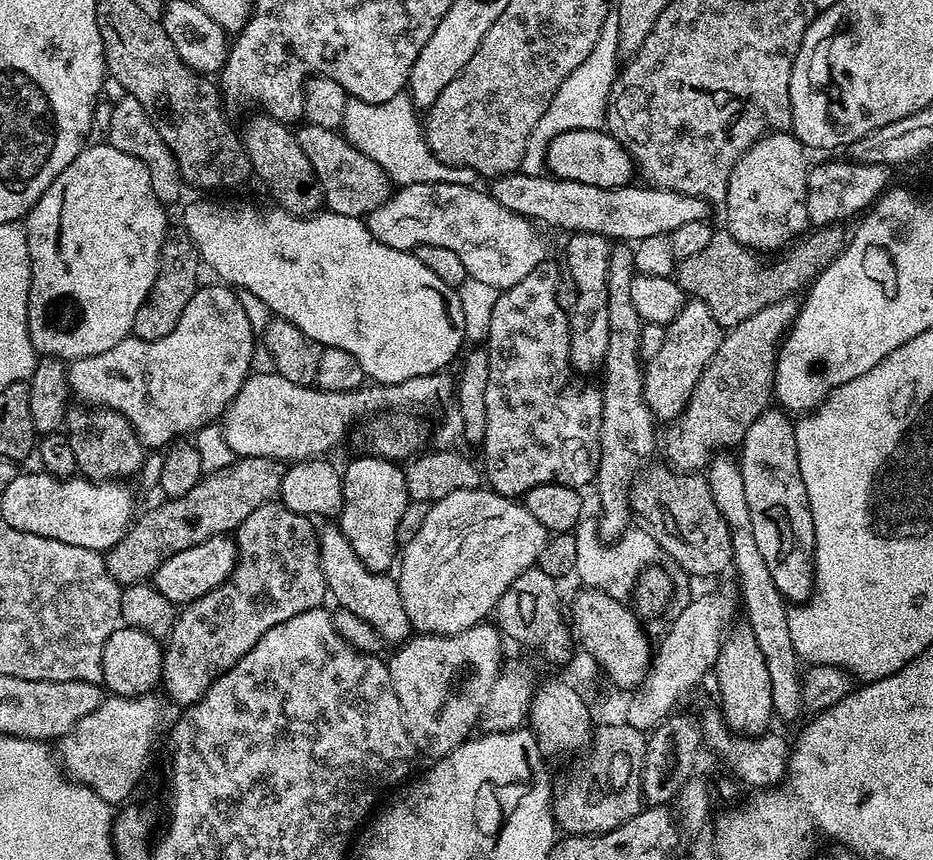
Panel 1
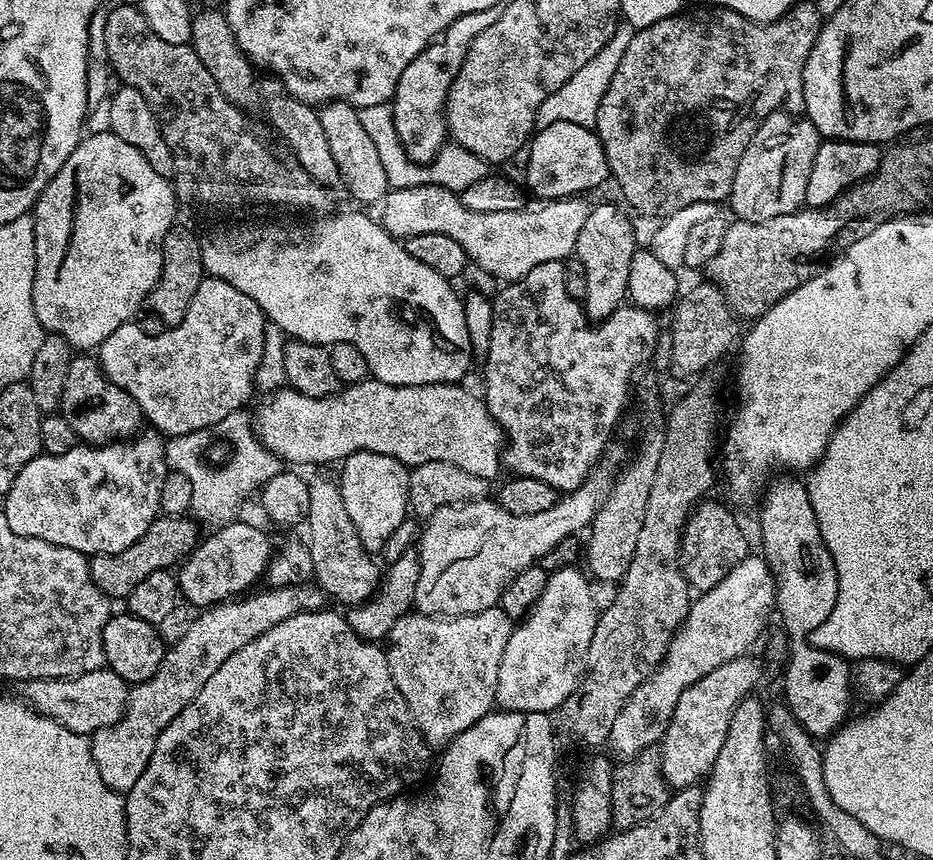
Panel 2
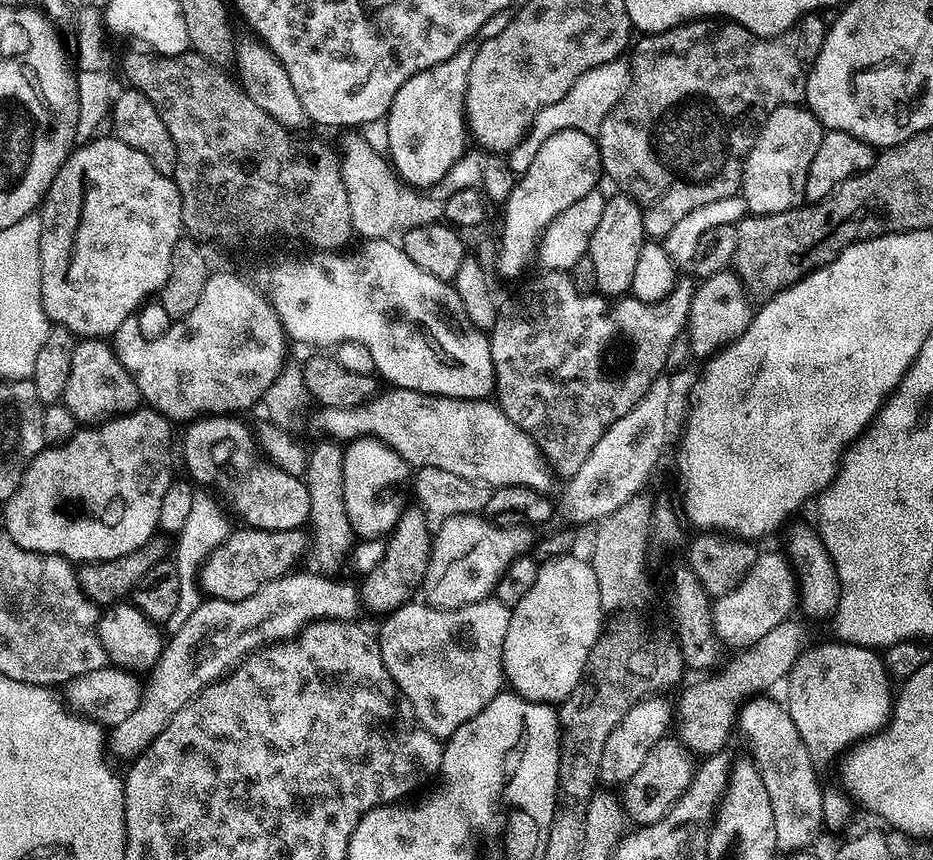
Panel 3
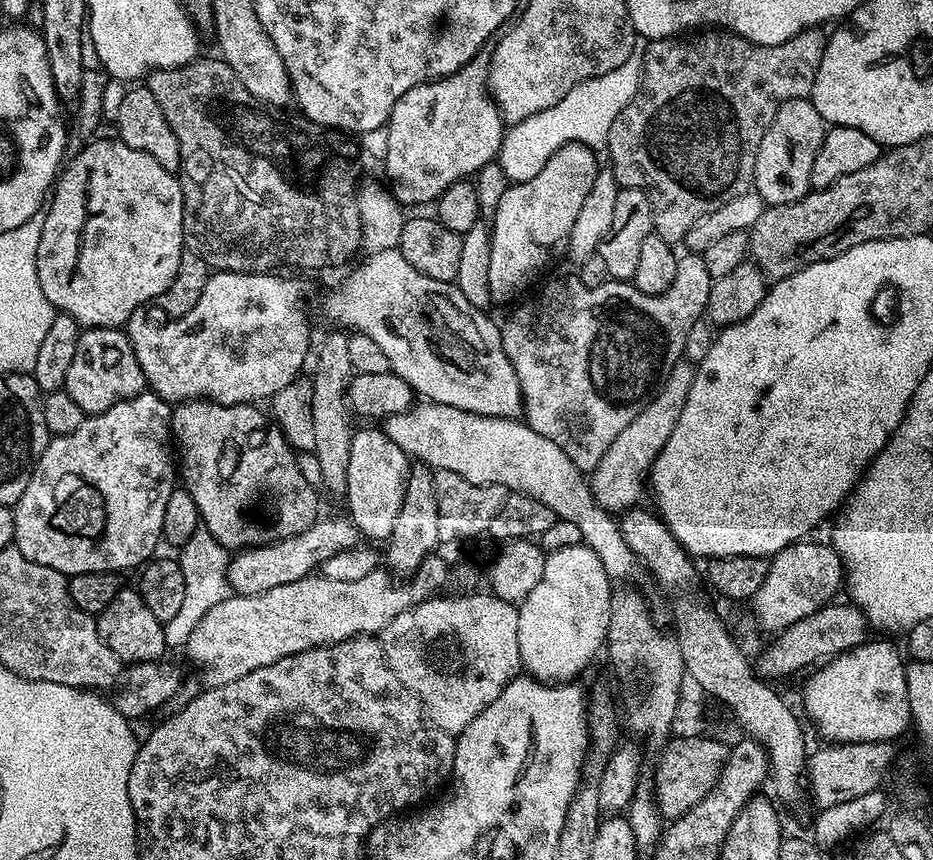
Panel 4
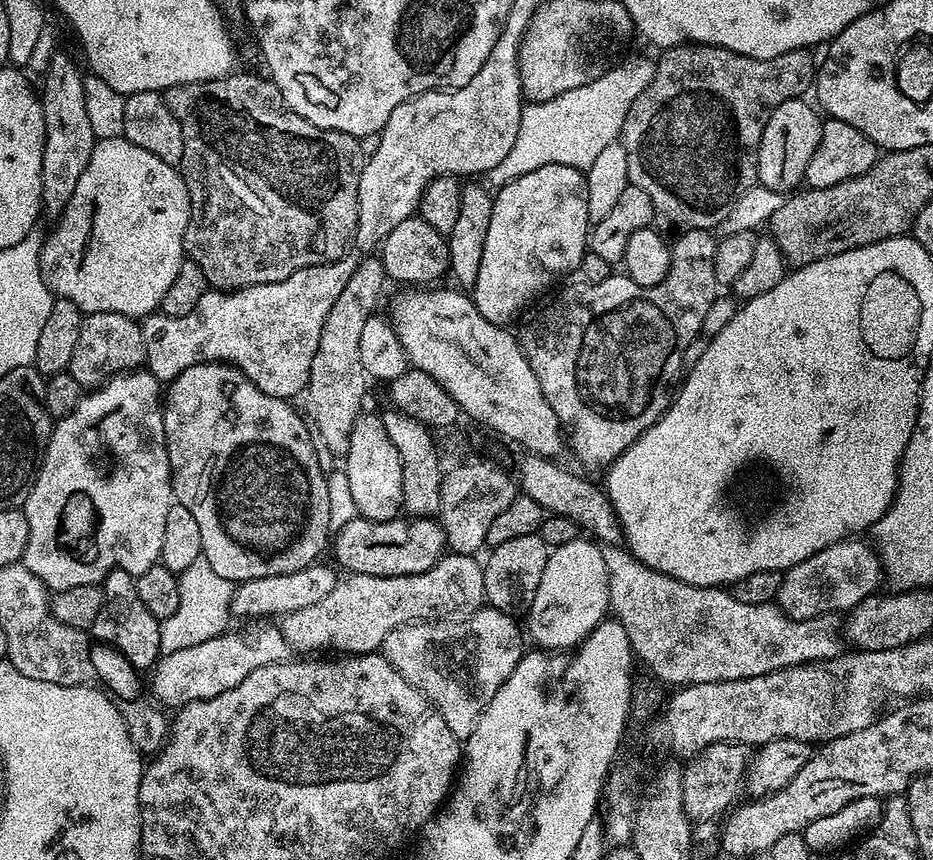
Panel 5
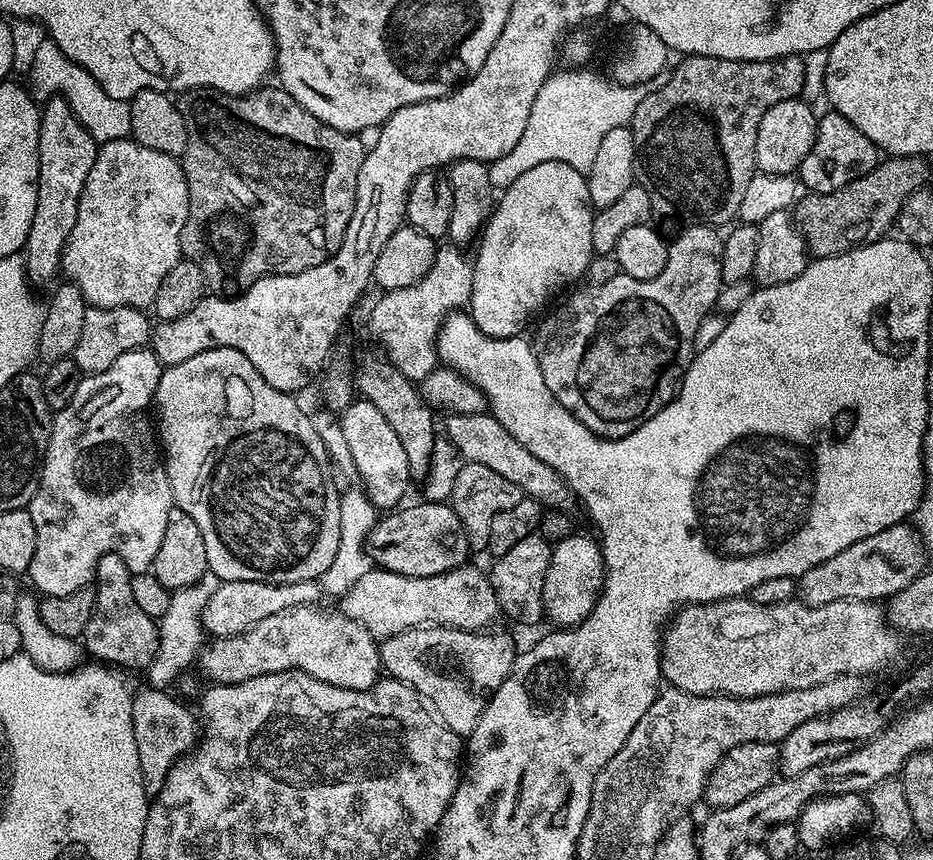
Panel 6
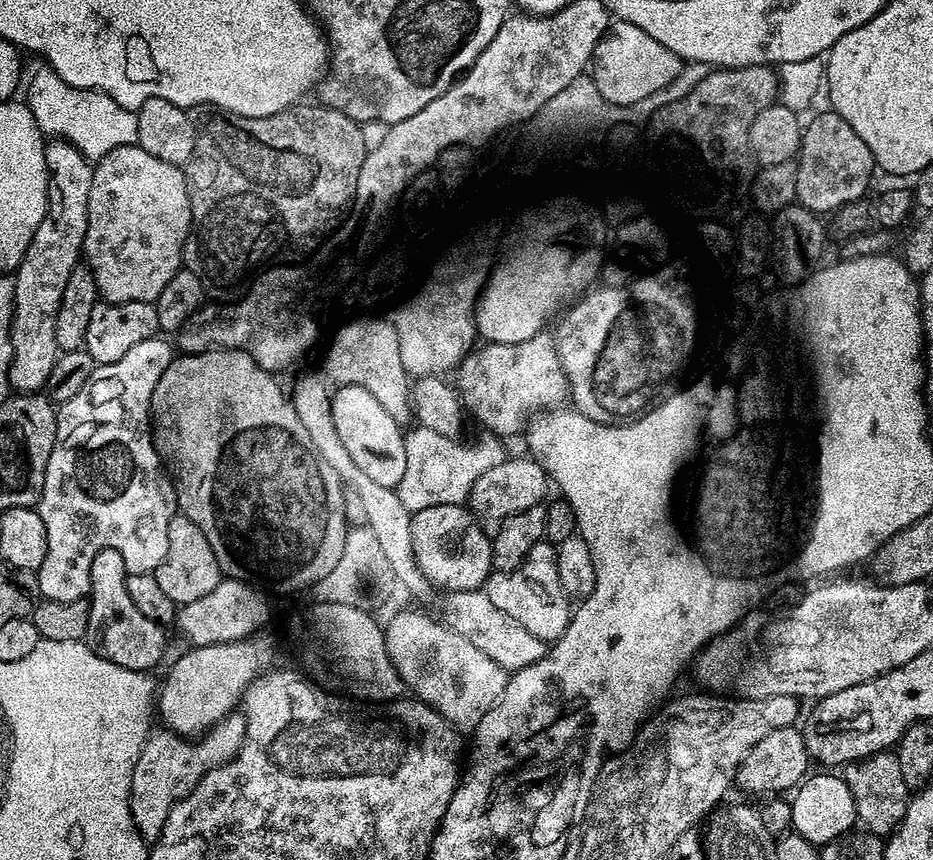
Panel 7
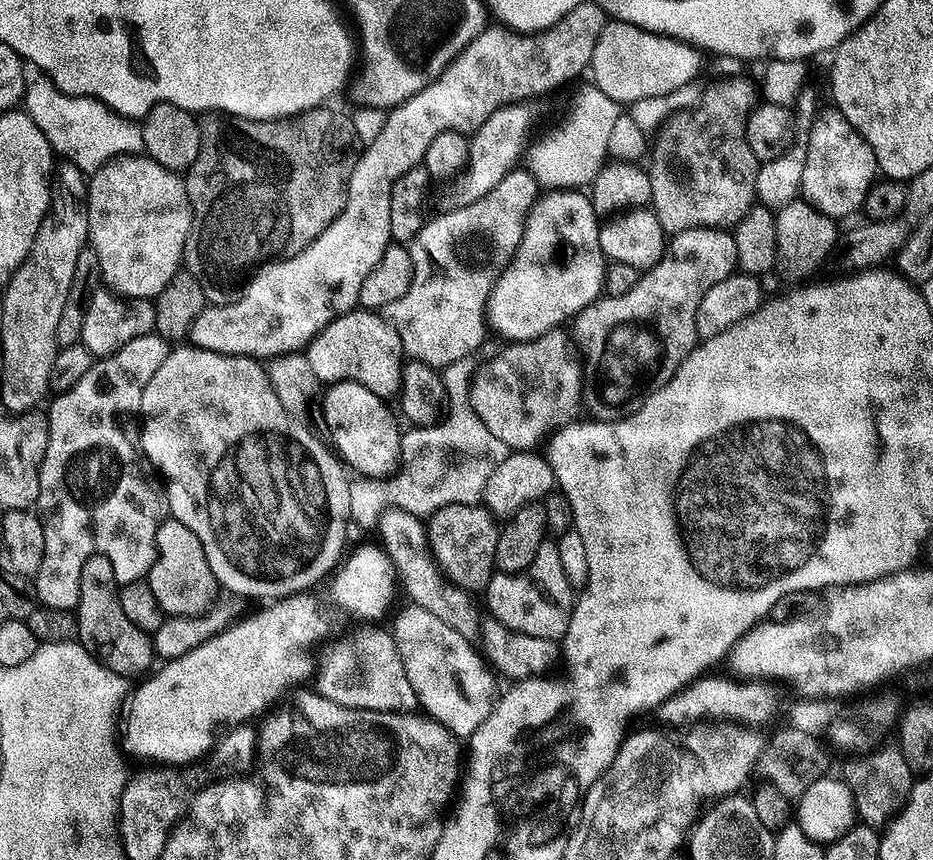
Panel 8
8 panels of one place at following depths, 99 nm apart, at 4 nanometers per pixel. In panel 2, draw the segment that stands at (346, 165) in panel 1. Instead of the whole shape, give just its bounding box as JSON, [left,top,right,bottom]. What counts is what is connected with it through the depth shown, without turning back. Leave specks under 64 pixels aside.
[259,78,341,186]

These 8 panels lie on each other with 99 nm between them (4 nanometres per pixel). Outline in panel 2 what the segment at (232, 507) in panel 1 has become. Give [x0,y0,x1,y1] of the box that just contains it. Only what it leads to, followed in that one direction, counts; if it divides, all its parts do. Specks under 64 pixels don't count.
[88,515,198,598]

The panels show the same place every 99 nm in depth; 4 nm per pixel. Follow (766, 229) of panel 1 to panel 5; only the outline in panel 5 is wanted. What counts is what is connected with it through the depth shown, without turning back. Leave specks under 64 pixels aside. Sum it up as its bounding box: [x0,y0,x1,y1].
[756,98,822,194]

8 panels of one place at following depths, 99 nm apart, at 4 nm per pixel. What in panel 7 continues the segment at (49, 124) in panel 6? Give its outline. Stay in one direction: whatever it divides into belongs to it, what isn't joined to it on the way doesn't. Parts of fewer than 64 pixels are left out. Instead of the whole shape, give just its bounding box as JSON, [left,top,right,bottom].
[8,138,93,393]

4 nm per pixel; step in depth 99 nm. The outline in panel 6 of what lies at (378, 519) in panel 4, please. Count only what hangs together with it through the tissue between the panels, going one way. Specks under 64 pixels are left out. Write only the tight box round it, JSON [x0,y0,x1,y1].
[338,398,410,509]

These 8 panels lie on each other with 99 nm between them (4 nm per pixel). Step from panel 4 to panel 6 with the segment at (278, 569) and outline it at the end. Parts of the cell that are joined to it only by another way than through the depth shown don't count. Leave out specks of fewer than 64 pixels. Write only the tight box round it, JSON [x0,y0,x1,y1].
[366,503,470,576]

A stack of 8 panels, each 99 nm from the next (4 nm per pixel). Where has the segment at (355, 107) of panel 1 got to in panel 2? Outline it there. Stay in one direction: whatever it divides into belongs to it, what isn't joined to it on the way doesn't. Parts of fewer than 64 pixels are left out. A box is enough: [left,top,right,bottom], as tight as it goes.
[359,104,490,194]

